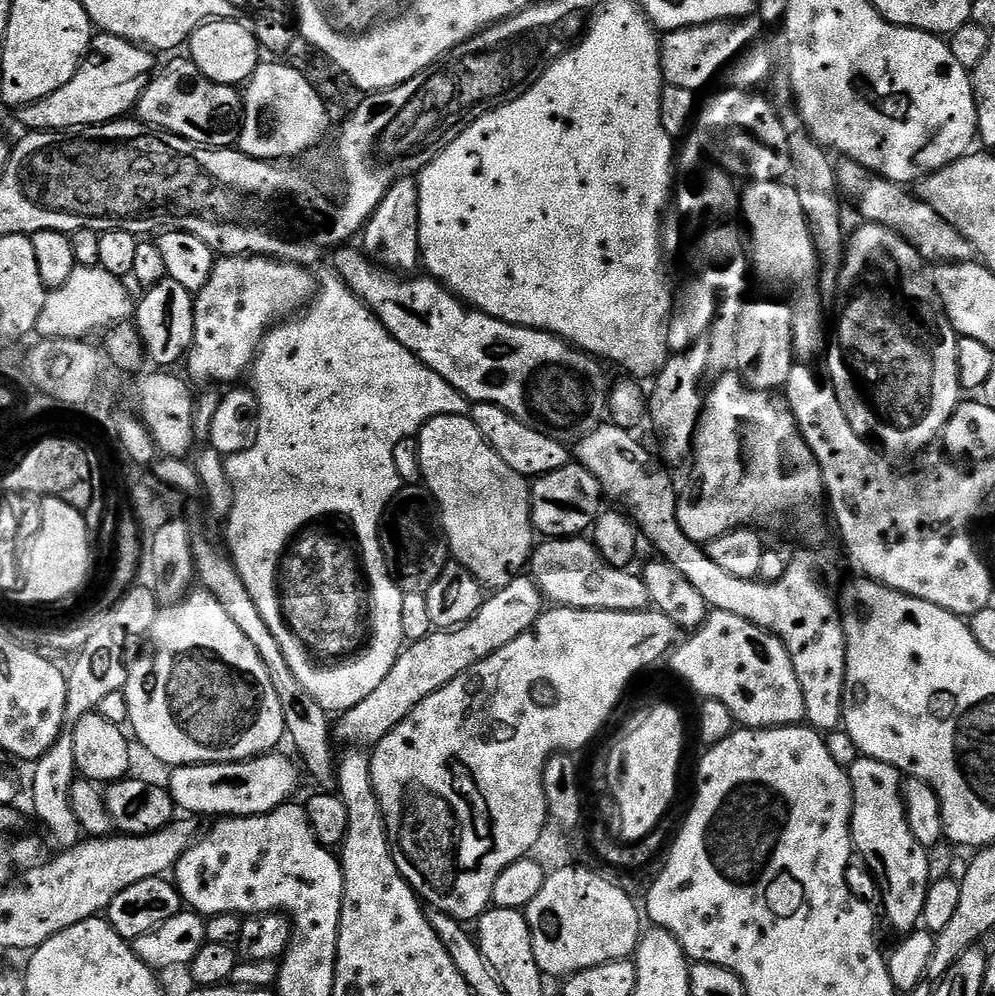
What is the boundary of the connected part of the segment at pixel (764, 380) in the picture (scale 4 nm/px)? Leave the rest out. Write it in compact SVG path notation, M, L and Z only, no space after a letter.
M752 300L740 309L736 334L735 371L744 383L756 392L775 393L790 378L792 359L792 312L787 303Z

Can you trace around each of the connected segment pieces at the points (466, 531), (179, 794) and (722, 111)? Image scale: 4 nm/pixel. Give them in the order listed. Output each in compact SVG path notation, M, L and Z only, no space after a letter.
M467 415L436 416L427 420L420 427L415 441L420 459L420 480L428 487L427 495L432 495L440 507L438 524L455 563L465 568L485 589L505 588L525 571L534 551L534 529L528 513L527 495L512 485L513 477L506 474L500 459L496 457L496 451L485 442L478 426L474 426Z
M265 754L256 756L252 760L240 760L237 764L181 764L173 767L172 772L166 781L169 795L172 796L172 803L181 813L192 818L200 816L216 816L212 818L231 818L233 816L264 816L273 812L275 808L289 803L300 784L301 769L291 764L280 754Z
M728 86L725 92L720 92L717 96L712 96L708 101L699 105L698 111L694 117L694 133L696 132L695 143L699 145L705 152L708 151L713 156L715 163L719 167L723 168L725 172L731 174L733 177L739 178L739 176L748 176L749 181L753 180L778 180L783 181L785 177L792 171L792 163L790 162L790 146L788 145L788 139L786 138L786 130L782 130L782 122L780 121L780 113L764 96L759 96L759 91L756 90L745 90L735 86Z

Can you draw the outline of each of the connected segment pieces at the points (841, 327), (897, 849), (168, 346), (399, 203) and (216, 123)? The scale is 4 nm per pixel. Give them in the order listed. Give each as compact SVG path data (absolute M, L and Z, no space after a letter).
M867 222L861 223L859 226L861 228L853 236L851 233L850 239L847 241L844 261L840 267L840 284L836 288L834 300L840 313L836 316L836 329L833 332L831 329L830 339L826 344L826 376L844 411L846 422L850 422L856 436L860 436L863 440L876 446L881 444L885 448L883 451L889 457L912 456L915 452L921 451L920 453L923 453L925 450L931 449L935 445L932 444L935 440L937 443L938 437L943 433L945 426L956 412L956 407L962 403L962 389L958 378L958 333L953 330L947 314L943 310L938 311L940 298L936 295L936 289L931 279L926 275L926 272L924 276L923 270L920 269L922 266L925 267L926 261L918 249L905 236L901 236L892 228Z
M859 758L846 771L852 787L852 843L859 859L860 856L864 859L865 866L872 871L872 876L880 887L880 896L884 899L884 912L888 915L889 922L900 931L900 934L907 934L921 923L920 915L924 909L930 881L927 851L916 843L904 813L902 773L886 762L867 758Z
M165 278L162 282L158 282L154 287L147 289L143 293L144 297L139 297L138 303L134 308L134 323L136 331L140 334L140 340L144 344L144 350L147 359L153 360L153 365L159 366L161 369L168 370L185 359L186 353L190 345L192 345L192 302L193 293L186 290L186 286L182 286L178 282Z
M405 178L394 182L386 190L382 202L362 229L362 251L373 264L379 264L397 274L412 274L421 263L418 238L418 190L417 181Z
M168 58L164 65L157 67L153 71L148 84L141 93L140 99L136 101L134 109L135 115L140 115L140 120L144 126L151 126L153 129L162 132L171 132L174 136L181 136L184 140L189 140L193 146L202 148L231 148L237 143L238 140L238 125L240 123L240 109L242 107L242 96L239 91L231 84L215 84L213 80L206 80L201 76L198 66L191 60L191 58L183 58L184 60L172 60L176 58Z

